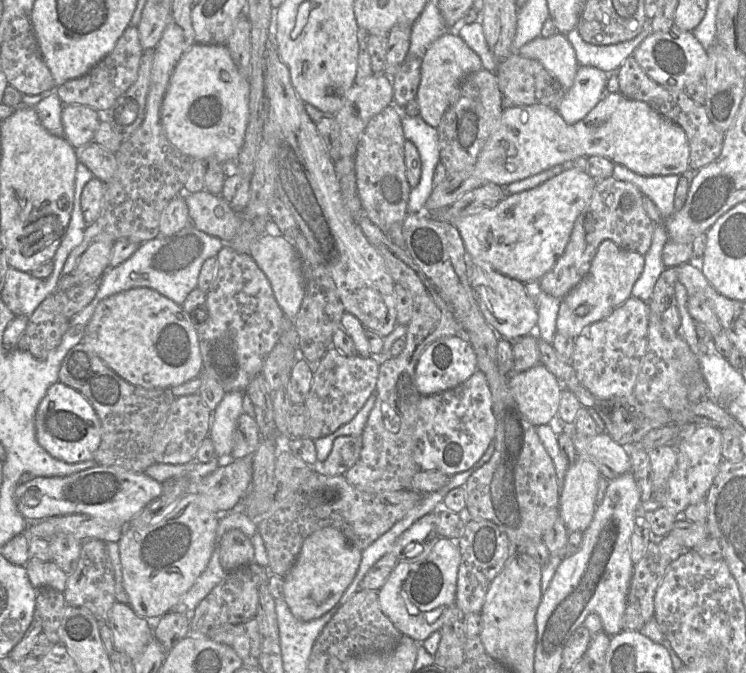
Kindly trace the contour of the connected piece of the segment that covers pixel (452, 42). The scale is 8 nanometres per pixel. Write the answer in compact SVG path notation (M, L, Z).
M450 30L434 41L422 58L420 67L421 79L416 100L421 118L437 128L445 111L458 100L464 79L482 68L480 57L456 34L456 30Z

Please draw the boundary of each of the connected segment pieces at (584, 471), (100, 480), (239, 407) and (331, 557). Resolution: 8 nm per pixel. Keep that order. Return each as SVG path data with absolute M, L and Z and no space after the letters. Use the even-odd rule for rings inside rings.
M577 455L575 462L568 466L560 489L559 515L569 532L583 532L590 525L600 476L588 457Z
M98 464L68 476L35 476L25 484L17 485L15 498L19 512L28 521L39 521L51 516L86 514L110 523L128 525L134 516L162 493L162 484L144 472L131 472L120 466ZM33 487L40 489L40 499L32 496Z
M229 391L212 413L211 438L217 457L231 457L237 422L243 413L242 391Z
M325 527L308 536L294 564L285 575L284 600L294 617L308 622L330 611L352 583L361 557L362 551L353 546L336 528Z

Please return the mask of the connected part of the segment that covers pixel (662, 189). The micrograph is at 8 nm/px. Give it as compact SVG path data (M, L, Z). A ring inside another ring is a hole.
M615 164L612 176L638 187L656 205L663 220L674 213L674 195L681 175L643 176Z

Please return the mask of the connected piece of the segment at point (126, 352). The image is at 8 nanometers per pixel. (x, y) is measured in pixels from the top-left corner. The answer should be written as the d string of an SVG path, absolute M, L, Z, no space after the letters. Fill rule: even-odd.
M137 287L101 300L83 340L125 381L146 389L179 386L203 372L198 332L182 306L148 287Z

